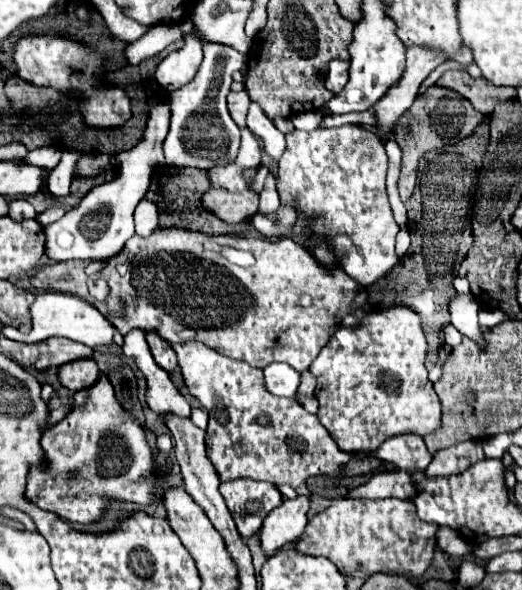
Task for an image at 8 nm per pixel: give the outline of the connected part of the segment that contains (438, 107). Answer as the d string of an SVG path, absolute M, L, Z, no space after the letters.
M431 86L425 94L417 96L413 106L399 118L399 122L393 128L393 138L397 140L397 144L403 150L403 158L401 158L401 176L399 176L399 196L403 202L407 202L413 194L413 188L417 184L417 162L419 158L427 152L427 150L435 150L435 148L443 148L447 142L457 142L465 136L469 136L481 122L485 116L481 116L481 112L477 112L467 98L457 96L451 90L439 88L439 86Z

